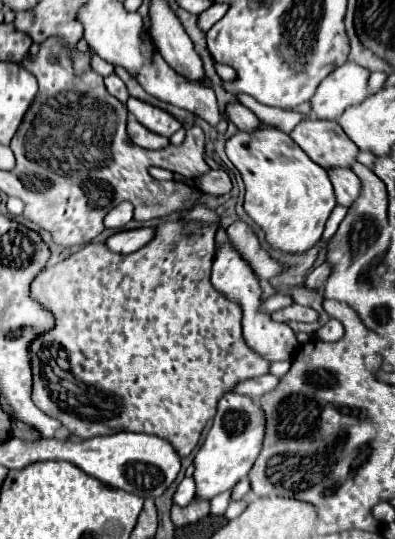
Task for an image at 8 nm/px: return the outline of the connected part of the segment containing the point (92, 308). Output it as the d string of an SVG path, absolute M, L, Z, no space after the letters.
M182 218L178 220L164 220L156 226L154 238L142 246L140 250L132 254L114 254L106 248L104 242L90 242L70 258L58 262L56 266L46 266L42 274L32 282L32 296L38 298L42 304L46 304L54 316L56 316L56 328L42 334L38 340L32 342L32 372L34 372L34 390L32 400L34 404L50 414L52 418L58 418L72 436L78 436L82 440L96 438L96 436L108 436L122 430L128 432L148 432L160 438L166 438L180 456L188 456L196 444L198 438L206 426L208 420L216 414L216 404L220 396L228 390L232 390L238 382L268 374L270 362L248 348L248 344L242 338L242 310L240 304L224 298L212 282L210 282L210 268L212 268L212 252L214 252L214 234L216 224L204 224L204 222L186 222Z

